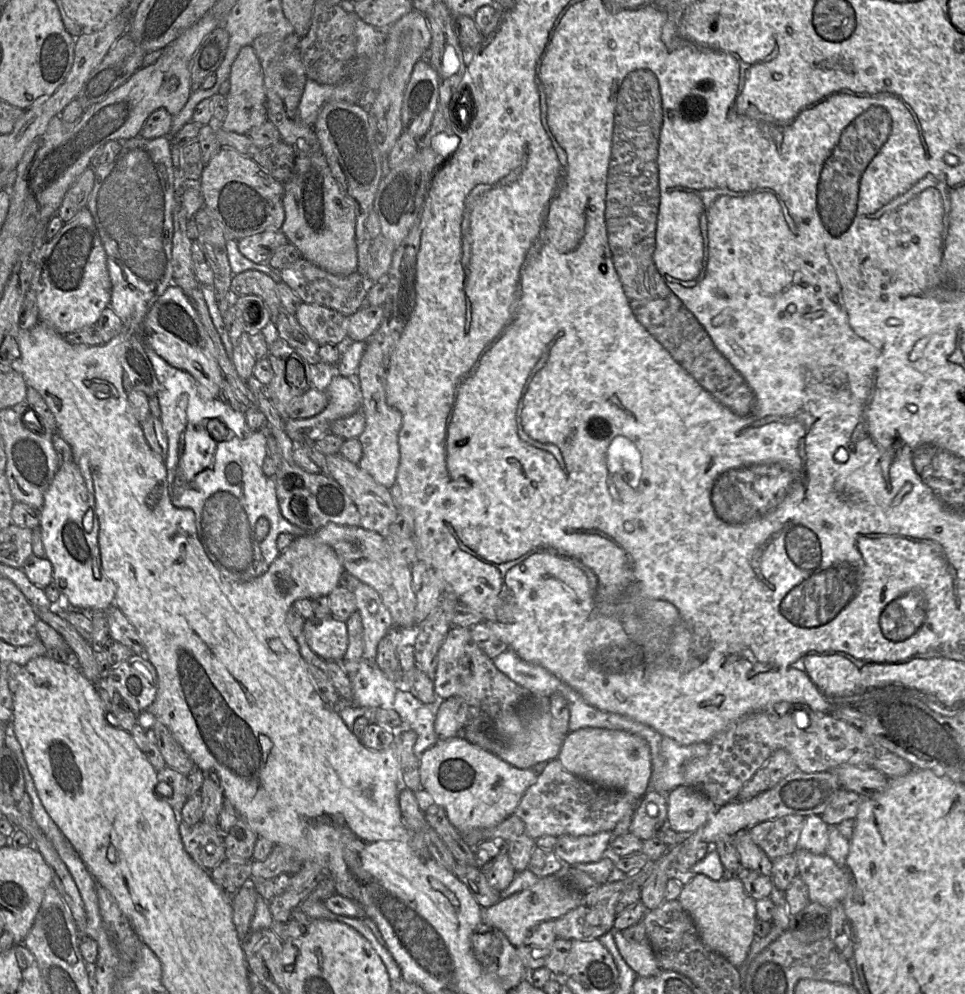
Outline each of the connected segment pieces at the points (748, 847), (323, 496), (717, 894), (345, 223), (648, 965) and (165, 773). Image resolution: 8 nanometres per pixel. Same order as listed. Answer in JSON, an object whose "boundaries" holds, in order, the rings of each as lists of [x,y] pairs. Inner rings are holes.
{"boundaries":[[[[739,831],[732,838],[741,868],[756,871],[765,876],[772,875],[772,860],[753,842],[748,831]]],[[[253,377],[246,382],[255,397],[255,407],[264,414],[266,418],[266,428],[277,440],[277,445],[281,451],[281,466],[274,478],[276,482],[277,500],[282,516],[307,533],[314,533],[328,523],[359,526],[359,511],[353,500],[336,480],[329,474],[308,473],[295,463],[293,452],[296,444],[285,431],[285,420],[280,416],[272,402],[259,392],[259,386],[267,385],[259,384]]],[[[696,874],[683,885],[677,900],[691,916],[703,945],[724,956],[736,968],[740,967],[755,937],[756,901],[747,894],[738,877],[714,881],[704,874]]],[[[323,154],[295,159],[294,174],[284,185],[283,207],[285,220],[281,231],[288,241],[297,247],[302,258],[335,275],[349,275],[357,272],[358,254],[355,239],[356,213],[353,203],[343,194],[340,185]]],[[[617,930],[613,937],[621,956],[637,976],[651,977],[660,972],[661,968],[647,939],[630,942]]],[[[166,766],[157,772],[155,796],[159,800],[167,802],[180,814],[188,800],[187,784],[188,778],[186,775]]]]}

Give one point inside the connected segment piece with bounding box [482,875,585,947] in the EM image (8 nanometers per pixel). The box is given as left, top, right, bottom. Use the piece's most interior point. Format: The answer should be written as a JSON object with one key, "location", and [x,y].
{"location":[551,897]}

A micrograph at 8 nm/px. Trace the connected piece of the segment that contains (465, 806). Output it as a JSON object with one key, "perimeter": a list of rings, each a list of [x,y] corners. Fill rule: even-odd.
{"perimeter":[[[458,736],[438,741],[422,753],[419,762],[422,786],[431,793],[435,803],[444,808],[460,834],[501,823],[515,811],[526,790],[538,778],[532,768],[517,768]]]}

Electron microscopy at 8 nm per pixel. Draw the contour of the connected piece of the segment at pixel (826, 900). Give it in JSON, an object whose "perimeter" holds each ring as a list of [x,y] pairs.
{"perimeter":[[[797,848],[794,855],[798,875],[807,885],[810,902],[819,903],[830,909],[844,901],[847,892],[845,867],[838,867],[826,854],[817,855]]]}

